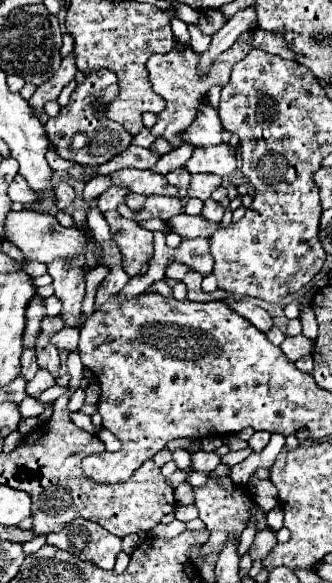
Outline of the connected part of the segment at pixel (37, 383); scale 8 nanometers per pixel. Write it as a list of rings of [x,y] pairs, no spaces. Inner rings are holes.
[[[38,369],[36,377],[34,377],[34,379],[32,379],[32,381],[26,385],[26,393],[28,393],[30,397],[38,399],[38,395],[40,395],[42,391],[50,389],[54,383],[56,383],[56,379],[54,379],[52,375],[48,375],[48,371],[42,371],[42,369]]]

